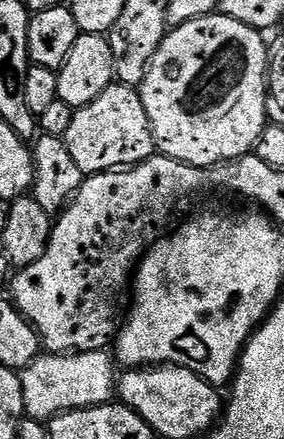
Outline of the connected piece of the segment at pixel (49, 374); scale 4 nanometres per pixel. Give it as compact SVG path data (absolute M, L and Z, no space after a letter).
M108 350L74 351L68 355L38 355L19 372L26 416L48 421L54 415L62 415L64 411L114 402L118 376L115 371L113 375L113 367L115 368L115 363Z

